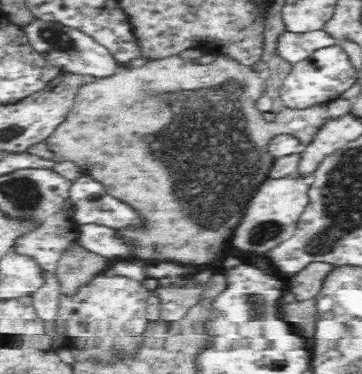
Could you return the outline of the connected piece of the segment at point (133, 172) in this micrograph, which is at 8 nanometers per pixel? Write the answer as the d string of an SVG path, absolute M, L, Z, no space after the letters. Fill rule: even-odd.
M177 55L148 62L139 68L122 66L110 77L81 86L65 122L61 122L43 142L53 153L54 163L75 162L83 170L88 170L105 194L124 202L137 214L137 220L127 228L111 228L113 237L121 241L122 248L129 250L133 258L175 262L193 266L193 270L209 268L221 262L225 240L239 224L255 190L268 179L272 166L265 144L275 135L271 130L273 124L265 121L263 113L255 106L245 108L245 112L239 110L239 84L249 84L253 76L255 72L250 68L242 68L239 63L221 55L206 65L181 60ZM199 142L209 144L209 150L199 150Z

